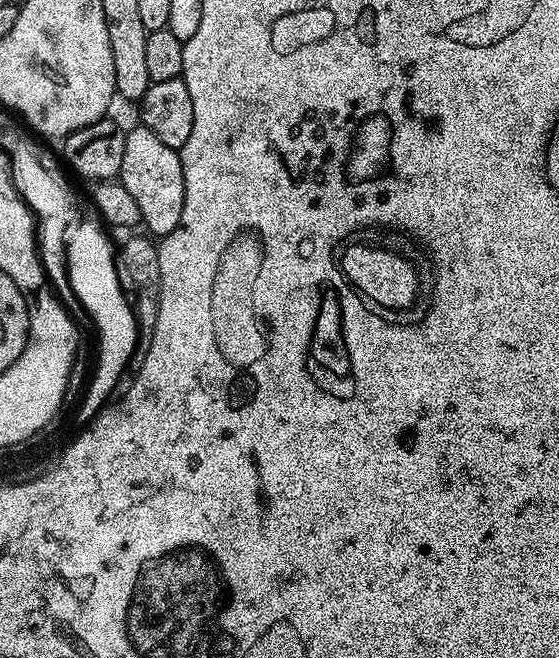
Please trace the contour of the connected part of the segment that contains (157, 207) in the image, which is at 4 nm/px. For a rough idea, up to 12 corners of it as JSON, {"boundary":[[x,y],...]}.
{"boundary":[[143,126],[124,134],[118,179],[153,237],[182,218],[180,153]]}

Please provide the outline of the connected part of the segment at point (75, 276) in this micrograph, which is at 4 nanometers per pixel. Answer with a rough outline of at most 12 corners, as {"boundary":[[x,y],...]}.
{"boundary":[[84,220],[66,240],[68,280],[100,335],[80,404],[96,419],[125,375],[136,316],[114,244]]}

